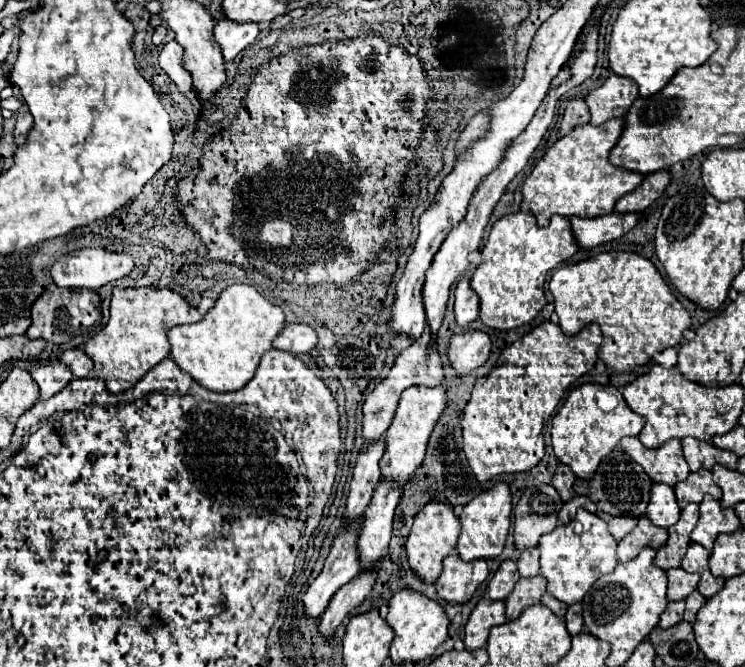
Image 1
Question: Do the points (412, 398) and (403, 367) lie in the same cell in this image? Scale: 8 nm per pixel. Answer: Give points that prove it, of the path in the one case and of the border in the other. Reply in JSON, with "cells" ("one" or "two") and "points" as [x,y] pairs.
{"cells":"two","points":[[385,441],[385,433],[388,431],[388,428],[392,423],[402,392],[415,385],[434,387],[442,384]]}

